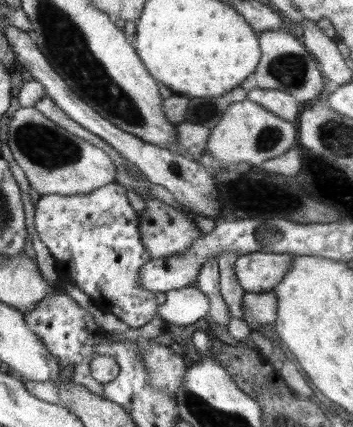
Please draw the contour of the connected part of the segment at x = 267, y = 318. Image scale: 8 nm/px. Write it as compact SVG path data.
M245 292L242 297L243 316L250 329L256 329L258 324L269 324L276 320L278 301L274 292L252 293Z

